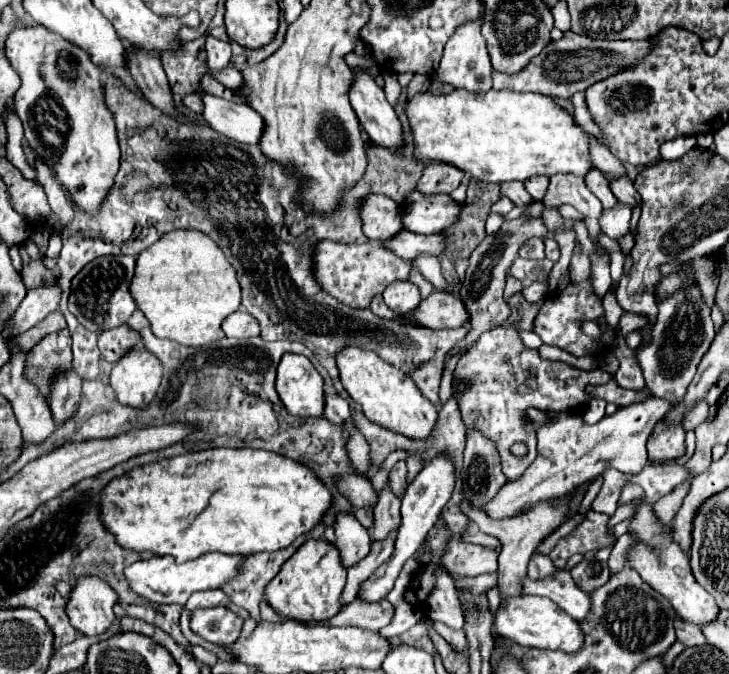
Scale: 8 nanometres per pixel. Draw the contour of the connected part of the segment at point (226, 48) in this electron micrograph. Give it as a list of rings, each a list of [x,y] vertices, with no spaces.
[[[206,36],[205,42],[206,51],[206,66],[210,72],[220,72],[224,68],[230,66],[230,58],[232,58],[232,52],[230,52],[230,44],[228,42],[222,42],[222,40],[216,40],[214,36]]]

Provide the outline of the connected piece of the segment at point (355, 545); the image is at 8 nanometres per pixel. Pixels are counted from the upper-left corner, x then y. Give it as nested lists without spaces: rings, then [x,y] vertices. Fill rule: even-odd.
[[[352,514],[336,516],[334,530],[336,530],[336,548],[340,548],[340,558],[346,568],[358,564],[368,556],[372,544],[370,534]]]

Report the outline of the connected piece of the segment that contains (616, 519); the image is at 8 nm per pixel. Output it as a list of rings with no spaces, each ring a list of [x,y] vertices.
[[[638,501],[618,506],[615,513],[610,517],[610,520],[608,522],[608,528],[613,529],[616,524],[631,517],[636,511],[637,507]]]

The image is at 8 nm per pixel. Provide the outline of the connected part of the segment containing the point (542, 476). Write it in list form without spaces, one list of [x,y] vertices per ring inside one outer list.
[[[652,398],[642,404],[626,406],[612,416],[604,416],[598,424],[584,424],[582,416],[554,414],[556,422],[538,428],[538,456],[534,464],[524,472],[520,480],[506,482],[496,500],[488,504],[486,514],[492,518],[516,516],[524,506],[548,500],[552,496],[570,494],[576,486],[594,480],[604,468],[616,468],[624,474],[640,474],[648,462],[646,440],[652,434],[656,422],[660,422],[670,410],[670,404],[662,398]]]

